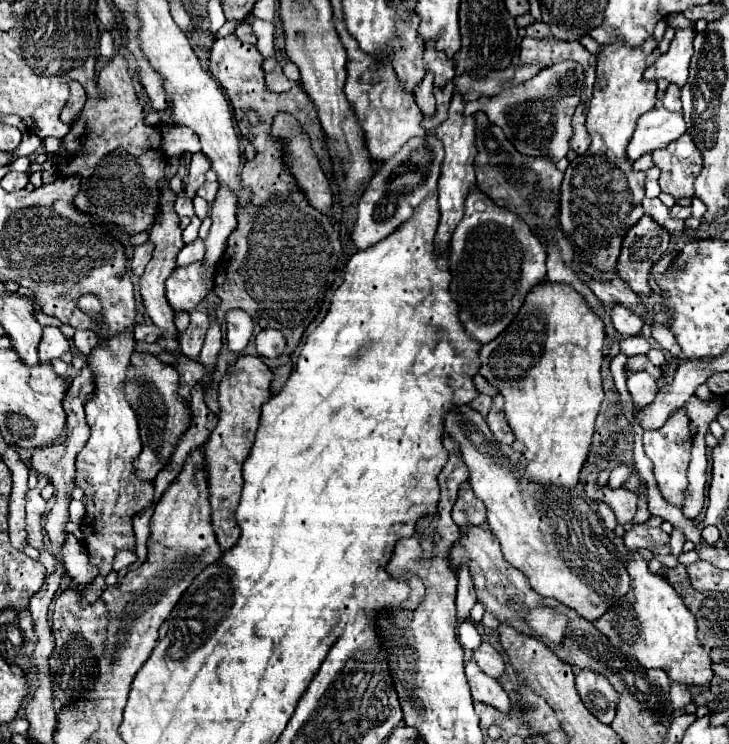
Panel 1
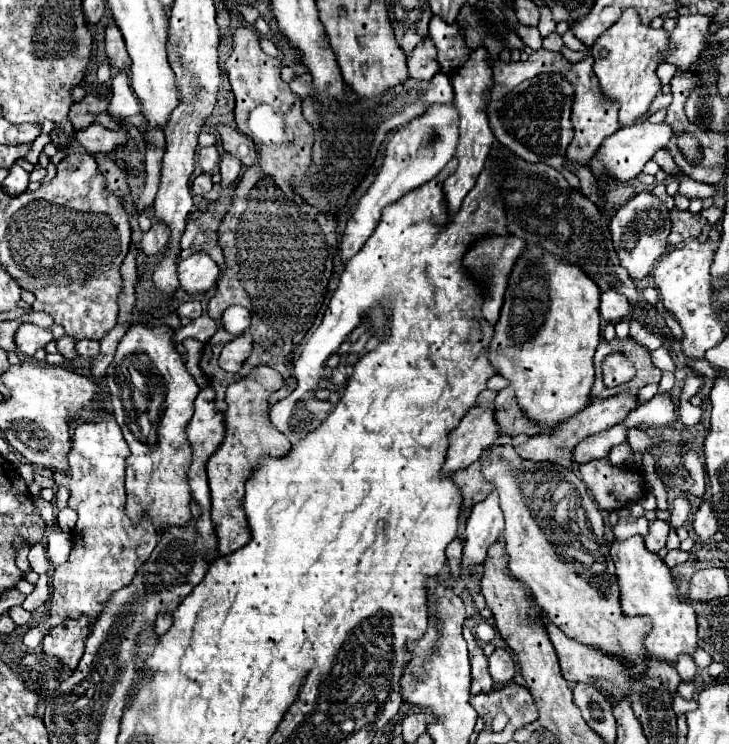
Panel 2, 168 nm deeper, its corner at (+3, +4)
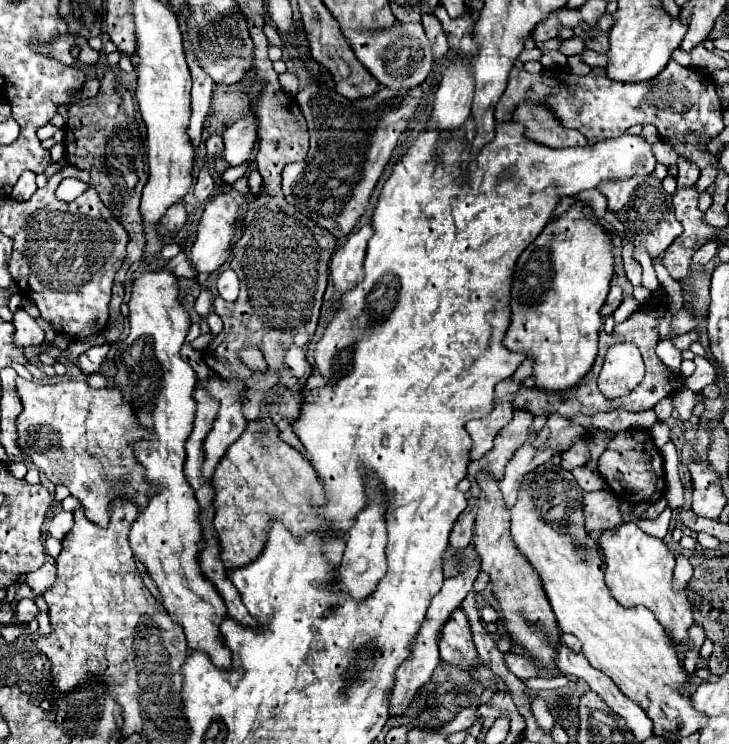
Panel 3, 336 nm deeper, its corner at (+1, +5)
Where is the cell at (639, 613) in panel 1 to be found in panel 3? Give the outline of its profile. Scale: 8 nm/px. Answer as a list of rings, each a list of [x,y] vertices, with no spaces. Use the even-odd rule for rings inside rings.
[[[621,523],[619,527],[605,531],[599,537],[599,545],[605,555],[605,581],[611,589],[611,595],[623,607],[647,607],[651,613],[655,613],[657,621],[665,627],[665,631],[675,643],[685,643],[687,629],[693,623],[691,603],[685,591],[673,591],[675,553],[663,543],[663,539],[647,535],[635,523]]]

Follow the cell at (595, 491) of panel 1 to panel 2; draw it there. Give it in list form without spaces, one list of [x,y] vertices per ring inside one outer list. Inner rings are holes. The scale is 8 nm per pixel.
[[[607,458],[585,462],[579,472],[597,506],[605,512],[629,506],[647,494],[639,472],[629,470],[627,466],[611,466]]]

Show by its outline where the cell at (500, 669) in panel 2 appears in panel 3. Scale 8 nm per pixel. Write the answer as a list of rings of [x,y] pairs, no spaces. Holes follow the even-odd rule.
[[[509,651],[509,653],[505,653],[505,663],[507,663],[509,671],[513,671],[519,679],[539,677],[539,673],[537,673],[539,667],[537,667],[537,663],[535,663],[531,657],[527,657],[527,655]]]

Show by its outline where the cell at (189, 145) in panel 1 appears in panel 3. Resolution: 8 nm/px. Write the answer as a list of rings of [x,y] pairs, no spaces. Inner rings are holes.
[[[247,111],[239,121],[235,121],[229,129],[225,129],[223,141],[225,141],[223,155],[231,167],[249,161],[253,155],[253,147],[257,143],[255,113]]]

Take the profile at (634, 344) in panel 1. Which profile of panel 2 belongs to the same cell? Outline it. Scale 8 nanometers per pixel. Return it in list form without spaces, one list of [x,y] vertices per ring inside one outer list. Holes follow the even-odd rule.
[[[631,320],[631,332],[629,332],[629,336],[633,340],[637,340],[637,344],[645,346],[647,350],[655,350],[655,348],[663,346],[663,340],[665,340],[665,336],[659,334],[659,330],[651,330],[649,326],[641,324],[639,320]]]

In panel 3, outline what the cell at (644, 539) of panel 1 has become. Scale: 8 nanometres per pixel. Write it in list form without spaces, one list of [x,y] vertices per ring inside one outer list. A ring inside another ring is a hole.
[[[593,491],[583,495],[583,513],[587,531],[615,529],[623,519],[619,513],[619,501],[609,491]]]

